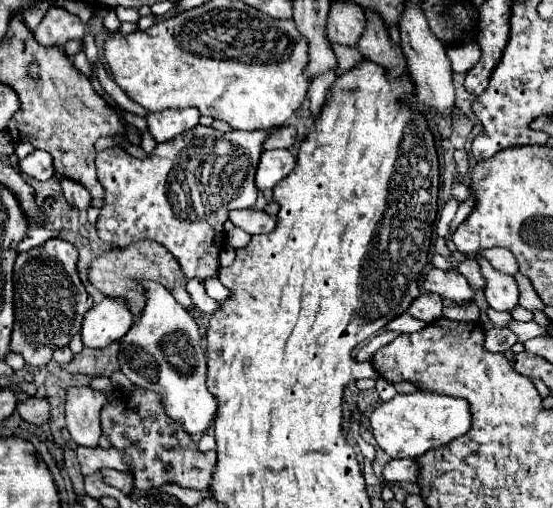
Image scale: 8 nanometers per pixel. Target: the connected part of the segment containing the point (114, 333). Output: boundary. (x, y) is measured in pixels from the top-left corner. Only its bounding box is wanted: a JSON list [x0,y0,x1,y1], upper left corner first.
[81,298,133,348]

